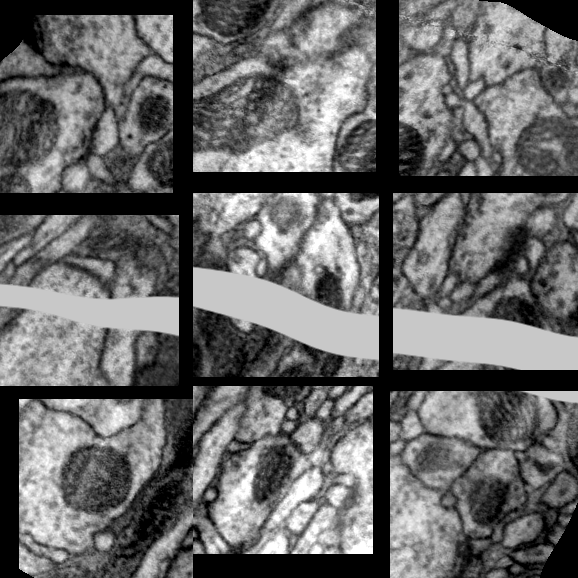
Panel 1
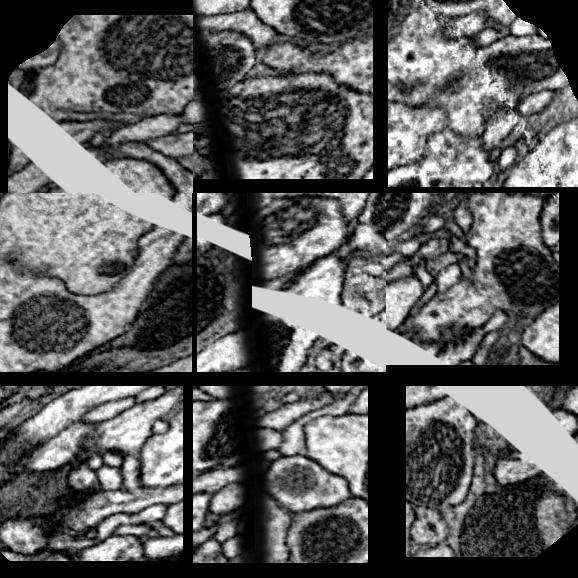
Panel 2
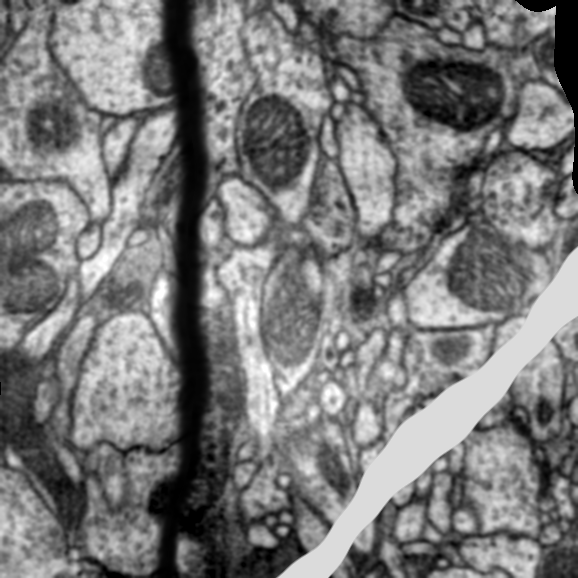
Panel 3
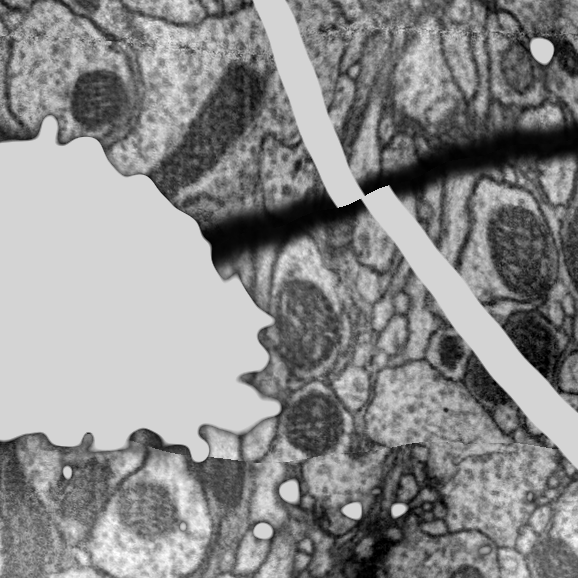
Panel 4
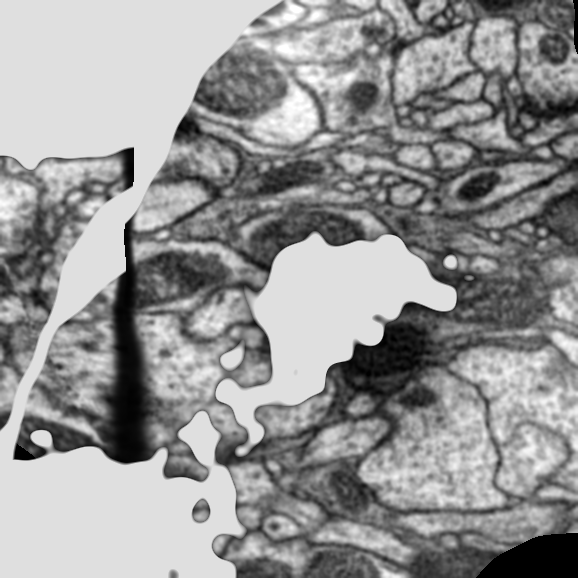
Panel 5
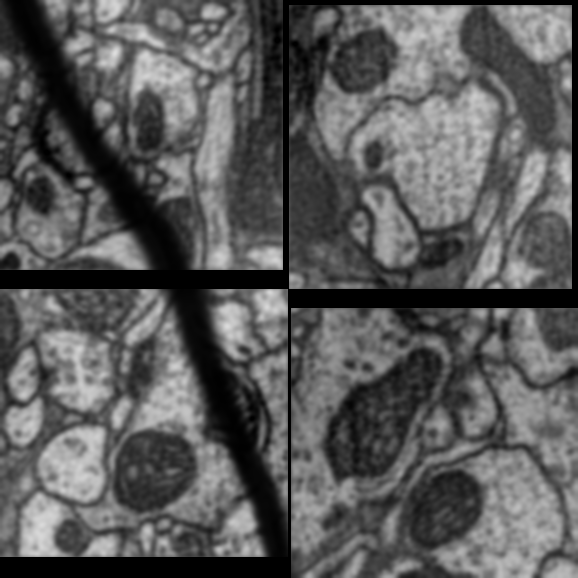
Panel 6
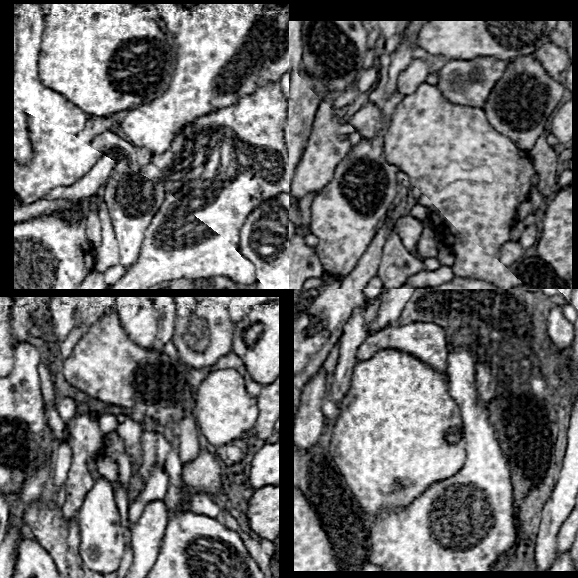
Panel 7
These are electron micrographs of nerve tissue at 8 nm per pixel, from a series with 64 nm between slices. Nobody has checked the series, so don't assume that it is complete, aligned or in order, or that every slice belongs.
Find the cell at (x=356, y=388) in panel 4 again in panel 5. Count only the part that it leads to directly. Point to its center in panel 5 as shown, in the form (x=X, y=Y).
(x=407, y=193)

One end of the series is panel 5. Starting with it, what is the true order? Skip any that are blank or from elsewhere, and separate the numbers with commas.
5, 3, 6, 1, 2, 7, 4

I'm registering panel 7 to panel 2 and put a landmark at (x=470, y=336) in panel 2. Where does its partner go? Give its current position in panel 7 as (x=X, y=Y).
(x=173, y=476)

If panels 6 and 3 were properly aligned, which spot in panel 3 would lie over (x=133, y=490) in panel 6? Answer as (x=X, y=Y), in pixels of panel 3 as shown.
(x=484, y=82)

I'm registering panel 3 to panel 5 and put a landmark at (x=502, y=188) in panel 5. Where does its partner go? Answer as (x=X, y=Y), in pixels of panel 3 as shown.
(x=335, y=502)

